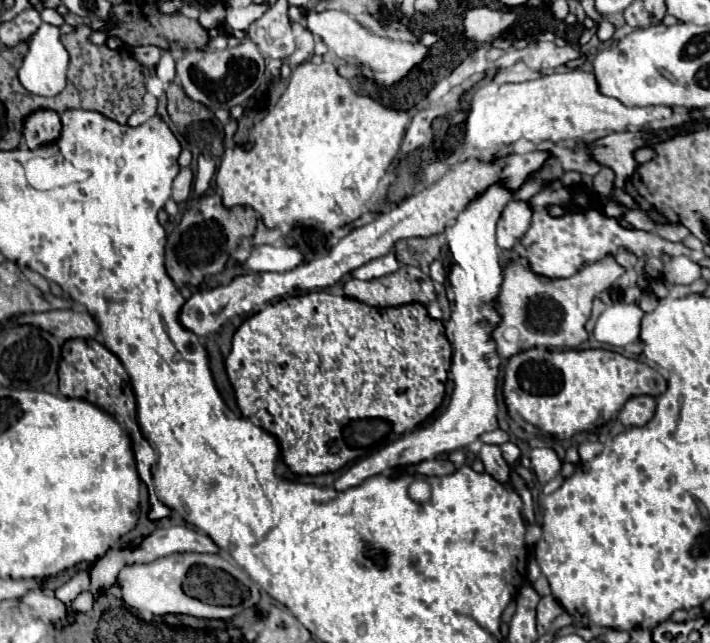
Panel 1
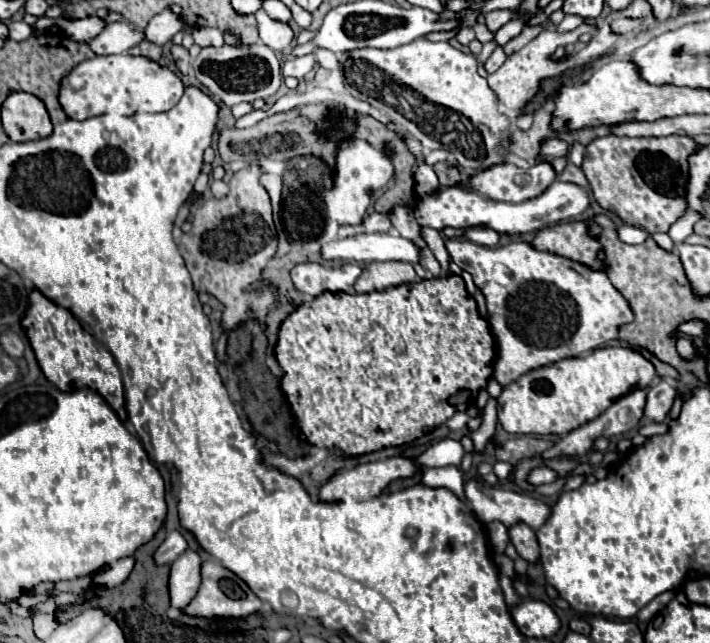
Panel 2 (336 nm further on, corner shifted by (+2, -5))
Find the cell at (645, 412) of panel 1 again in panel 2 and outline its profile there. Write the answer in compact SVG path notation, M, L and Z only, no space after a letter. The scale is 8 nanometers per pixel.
M657 381L647 389L647 403L643 417L653 423L663 423L663 419L667 417L673 405L673 397L675 397L675 389L665 381Z

